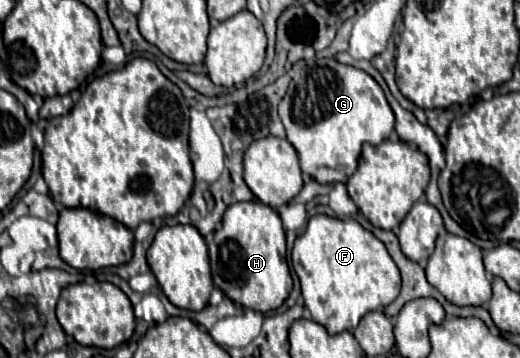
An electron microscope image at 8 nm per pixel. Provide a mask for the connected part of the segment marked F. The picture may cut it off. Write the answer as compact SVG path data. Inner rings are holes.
M311 217L305 233L293 245L291 261L301 281L305 307L311 311L313 321L323 325L329 335L355 329L365 313L387 307L401 289L399 269L385 245L353 219Z

